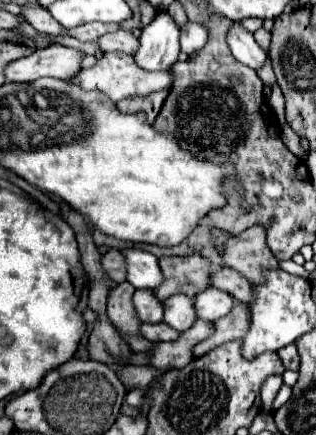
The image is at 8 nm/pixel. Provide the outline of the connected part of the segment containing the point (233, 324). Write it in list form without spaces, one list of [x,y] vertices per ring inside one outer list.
[[[235,304],[225,318],[215,322],[215,332],[195,346],[195,356],[203,356],[225,342],[243,338],[243,334],[247,334],[247,326],[249,326],[249,304]]]

